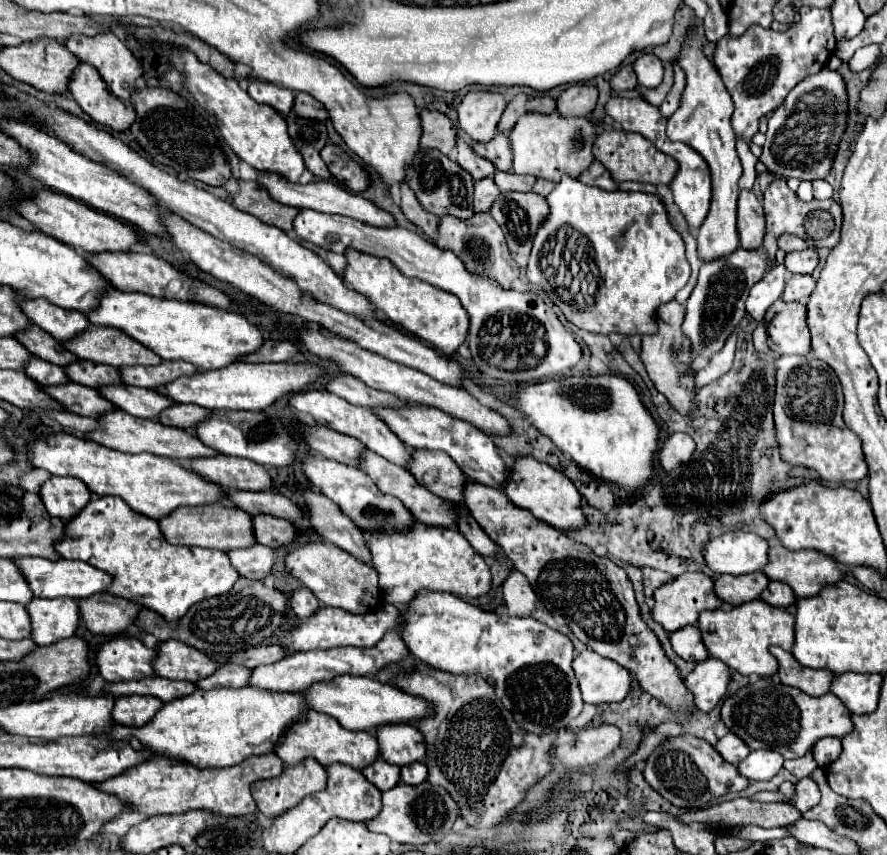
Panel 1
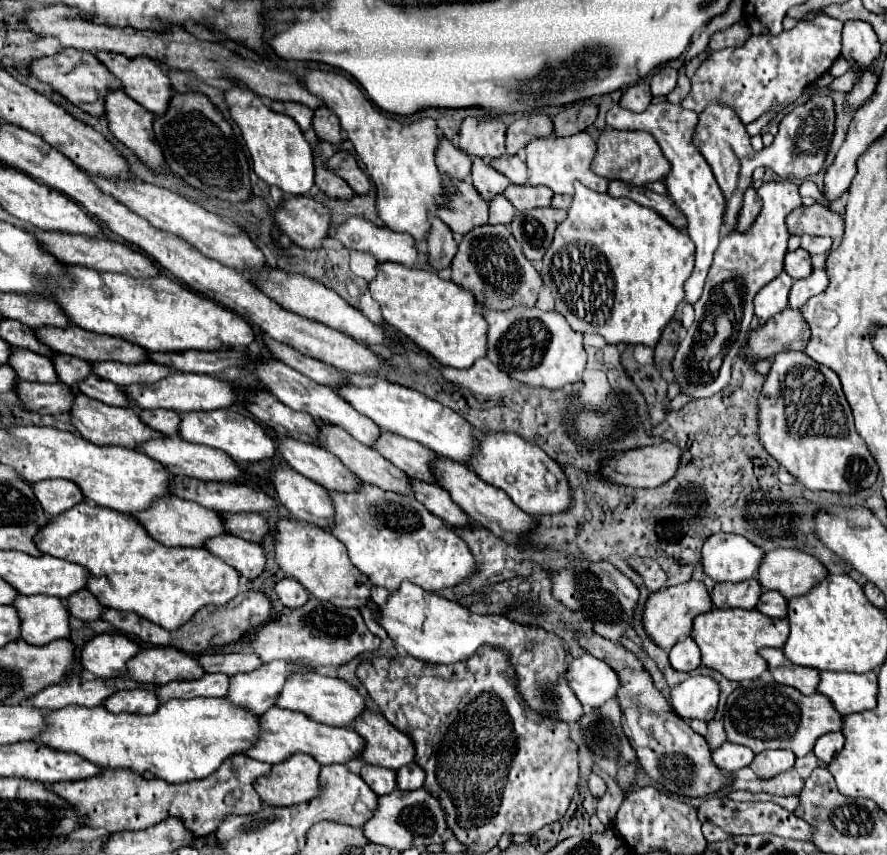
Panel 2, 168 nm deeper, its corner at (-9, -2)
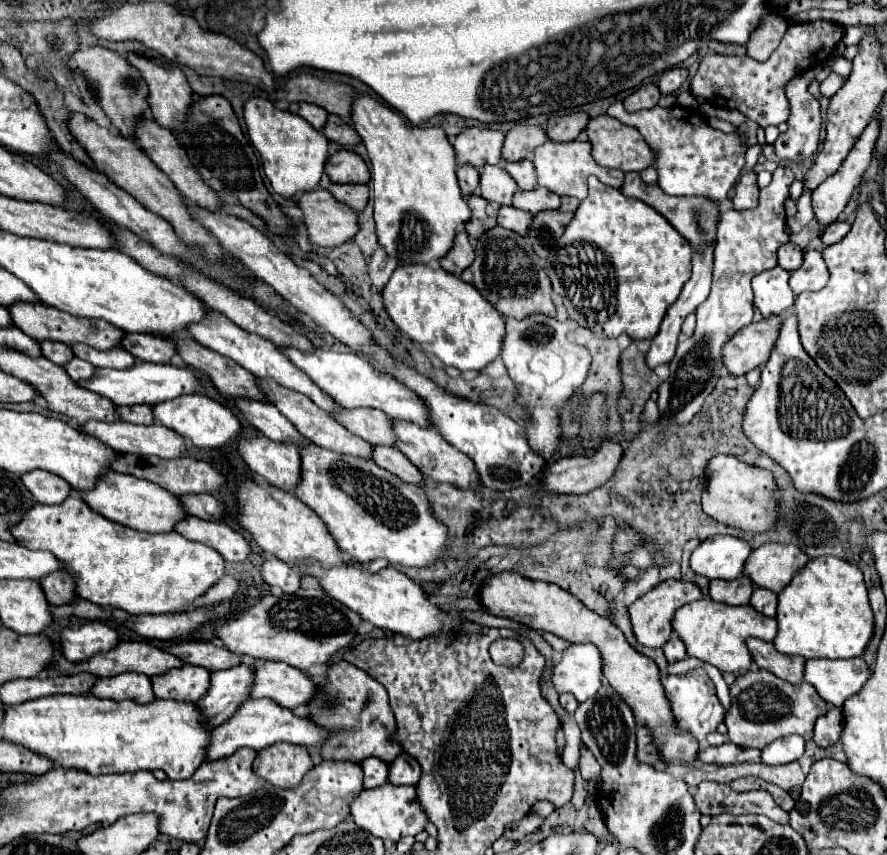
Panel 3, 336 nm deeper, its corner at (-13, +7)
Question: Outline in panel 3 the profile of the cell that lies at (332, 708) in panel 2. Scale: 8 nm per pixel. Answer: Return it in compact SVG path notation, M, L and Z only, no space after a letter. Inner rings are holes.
M265 662L255 676L251 698L271 698L291 710L307 704L319 690L319 684L309 674L285 662Z

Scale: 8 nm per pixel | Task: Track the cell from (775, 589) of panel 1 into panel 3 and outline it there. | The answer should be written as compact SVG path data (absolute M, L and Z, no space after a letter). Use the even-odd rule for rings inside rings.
M757 588L751 596L751 606L765 616L775 616L777 614L777 594L765 588Z

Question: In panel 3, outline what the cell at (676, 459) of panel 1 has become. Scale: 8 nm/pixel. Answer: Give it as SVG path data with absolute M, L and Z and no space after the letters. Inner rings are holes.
M605 440L599 448L593 450L591 456L569 456L569 458L559 458L553 466L547 468L545 472L545 486L547 490L555 490L555 494L587 494L599 486L603 486L617 470L621 458L625 456L625 448L621 442L615 440Z

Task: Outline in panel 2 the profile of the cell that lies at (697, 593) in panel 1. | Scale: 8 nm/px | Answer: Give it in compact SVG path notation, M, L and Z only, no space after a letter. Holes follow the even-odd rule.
M687 581L687 583L667 587L667 589L661 589L661 591L653 593L653 595L649 595L649 599L643 605L641 623L643 623L643 629L649 635L649 639L655 645L659 645L661 649L669 651L679 639L689 637L693 619L699 613L707 613L711 609L713 609L713 603L711 603L711 597L709 597L705 585L699 583L699 581Z

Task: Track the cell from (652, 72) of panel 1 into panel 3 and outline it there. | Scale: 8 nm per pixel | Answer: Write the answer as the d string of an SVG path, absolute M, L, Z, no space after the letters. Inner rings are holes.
M675 66L675 68L669 68L661 74L659 78L659 90L661 94L671 94L671 92L677 92L683 82L687 80L687 70L681 68L681 66Z

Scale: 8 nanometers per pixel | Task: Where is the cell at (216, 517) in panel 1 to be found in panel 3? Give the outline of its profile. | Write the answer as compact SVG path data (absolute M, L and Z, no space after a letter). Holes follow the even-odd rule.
M109 472L99 480L99 484L93 490L81 492L81 496L95 512L103 514L105 518L119 522L119 524L125 524L125 526L135 528L135 530L143 530L143 532L157 532L157 534L173 532L175 522L181 522L183 518L187 518L177 494L163 490L155 482L141 480L141 478L135 478L131 474Z

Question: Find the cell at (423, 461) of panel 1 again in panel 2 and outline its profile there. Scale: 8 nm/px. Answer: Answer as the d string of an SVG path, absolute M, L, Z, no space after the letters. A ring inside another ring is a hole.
M381 431L379 443L375 443L373 449L377 449L387 461L391 461L397 469L407 473L409 477L425 481L425 483L435 483L429 463L437 459L437 453L429 451L427 447L407 437L399 437L395 433Z

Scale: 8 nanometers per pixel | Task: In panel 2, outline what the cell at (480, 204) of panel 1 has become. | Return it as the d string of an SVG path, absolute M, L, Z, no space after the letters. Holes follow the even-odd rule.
M497 195L489 203L489 223L491 225L499 225L499 223L509 225L513 217L515 217L515 207L511 207L511 203L503 195Z

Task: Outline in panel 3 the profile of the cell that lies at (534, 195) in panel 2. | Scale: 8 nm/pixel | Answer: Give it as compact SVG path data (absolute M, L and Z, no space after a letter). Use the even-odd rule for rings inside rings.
M533 188L529 192L517 190L513 194L513 206L531 214L537 214L539 210L555 210L561 206L561 200L555 192L545 190L545 188Z

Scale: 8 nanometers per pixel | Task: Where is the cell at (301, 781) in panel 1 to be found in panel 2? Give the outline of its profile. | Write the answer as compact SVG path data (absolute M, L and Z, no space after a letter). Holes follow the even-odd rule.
M291 755L287 763L275 763L269 775L255 781L255 791L265 805L297 805L319 793L321 765L311 755Z

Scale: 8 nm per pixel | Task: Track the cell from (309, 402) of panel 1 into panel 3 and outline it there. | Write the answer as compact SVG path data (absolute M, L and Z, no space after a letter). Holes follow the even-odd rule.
M219 312L219 318L215 318L215 322L199 322L199 326L191 326L191 332L189 334L199 344L203 344L203 346L219 352L221 356L227 356L227 358L235 360L239 366L243 366L245 370L249 370L257 378L275 380L283 388L289 388L289 390L295 390L295 392L305 394L307 398L311 398L317 406L321 406L329 414L339 414L343 410L341 404L337 404L329 394L323 394L323 390L319 390L319 386L315 382L311 382L311 378L307 374L303 374L303 370L299 370L283 352L279 352L279 348L273 342L263 340L257 334L251 334L251 332L239 328L227 316L223 316L221 312Z

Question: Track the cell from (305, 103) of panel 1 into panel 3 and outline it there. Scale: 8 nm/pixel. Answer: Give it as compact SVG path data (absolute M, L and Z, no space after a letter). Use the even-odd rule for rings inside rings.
M329 114L327 116L327 124L323 128L323 134L331 140L331 142L337 142L341 146L353 146L353 144L359 144L361 138L359 134L353 130L351 124L343 122L339 116L335 114Z

